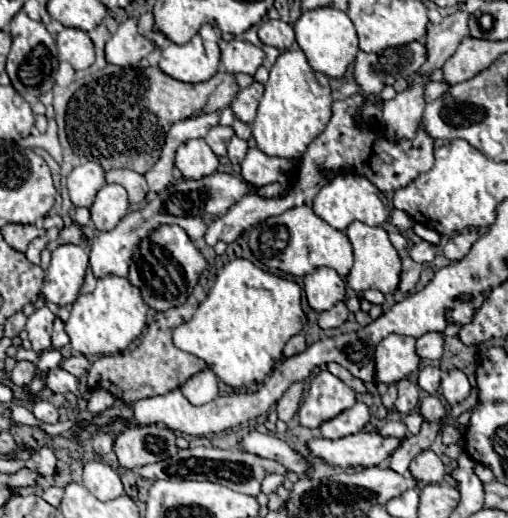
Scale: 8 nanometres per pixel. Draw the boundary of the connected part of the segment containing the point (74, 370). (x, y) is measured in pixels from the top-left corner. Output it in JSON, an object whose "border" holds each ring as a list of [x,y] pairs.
{"border":[[[72,355],[72,357],[64,359],[60,363],[60,367],[66,369],[68,373],[72,373],[74,377],[82,377],[90,369],[90,363],[88,363],[88,359],[84,355]]]}

